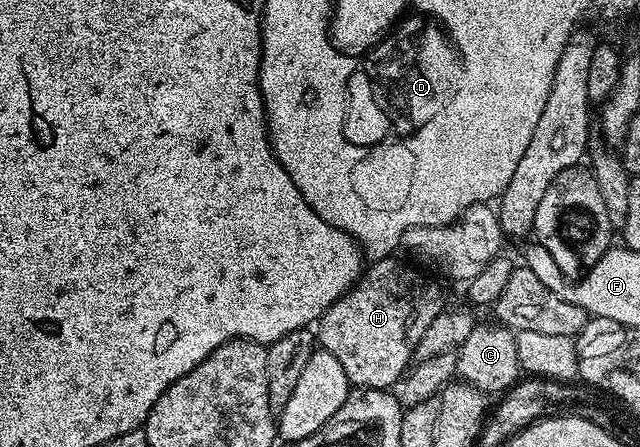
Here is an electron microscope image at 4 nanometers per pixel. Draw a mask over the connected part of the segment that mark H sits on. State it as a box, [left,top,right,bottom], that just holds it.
[316,255,444,389]

